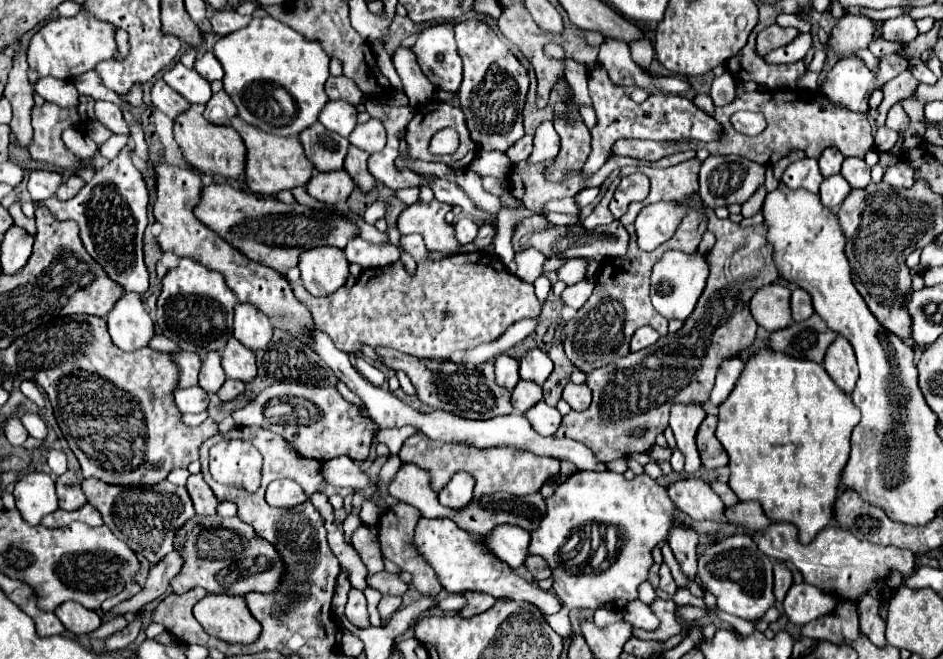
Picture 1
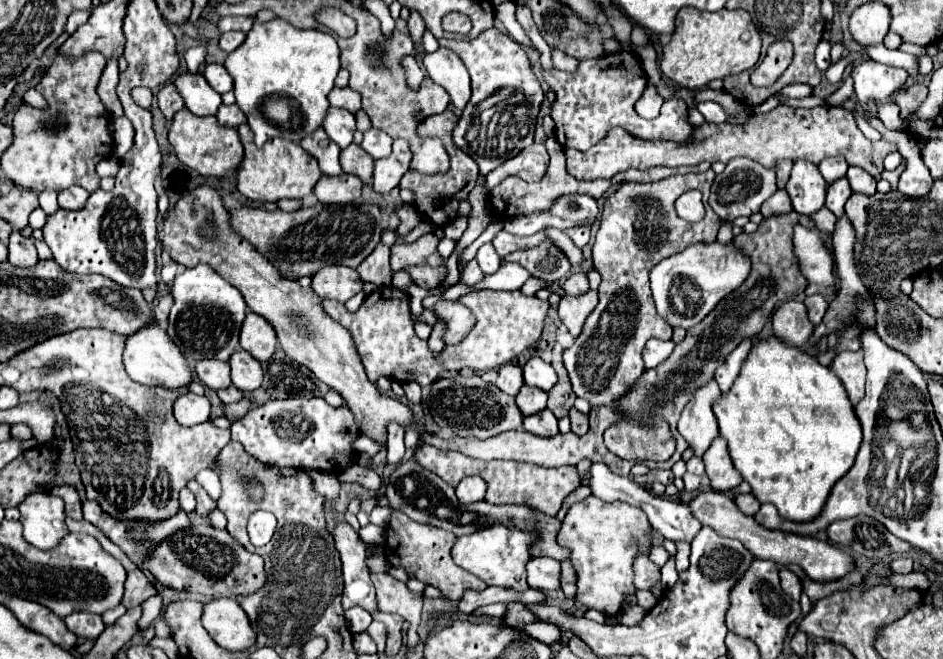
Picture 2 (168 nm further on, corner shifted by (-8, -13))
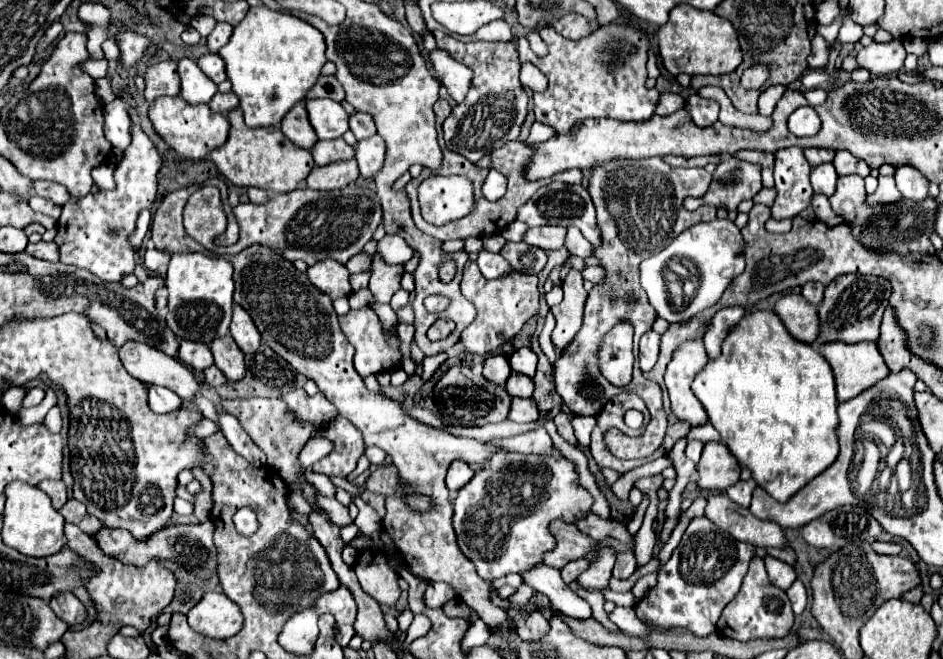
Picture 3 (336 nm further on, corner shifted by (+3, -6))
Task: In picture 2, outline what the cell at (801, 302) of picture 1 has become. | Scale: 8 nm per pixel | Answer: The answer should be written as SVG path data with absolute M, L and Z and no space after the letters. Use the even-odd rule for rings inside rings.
M814 294L814 296L808 296L808 298L804 300L804 304L806 304L806 308L808 308L808 318L810 318L810 322L812 322L814 326L818 326L818 324L822 322L826 310L828 310L826 298L824 298L822 294Z

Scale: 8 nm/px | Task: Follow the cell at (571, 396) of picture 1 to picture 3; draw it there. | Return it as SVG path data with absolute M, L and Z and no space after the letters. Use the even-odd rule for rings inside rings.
M561 411L561 413L555 417L555 425L557 425L559 435L561 435L567 443L571 443L573 447L577 447L577 437L575 437L575 433L573 433L573 427L571 427L571 421L569 421L569 415L567 415L565 411Z

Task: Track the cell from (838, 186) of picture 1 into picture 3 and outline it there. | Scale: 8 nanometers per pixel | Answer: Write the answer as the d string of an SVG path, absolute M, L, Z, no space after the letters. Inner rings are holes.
M825 163L819 165L811 171L811 187L817 195L833 195L835 191L835 181L837 181L837 173L833 163Z

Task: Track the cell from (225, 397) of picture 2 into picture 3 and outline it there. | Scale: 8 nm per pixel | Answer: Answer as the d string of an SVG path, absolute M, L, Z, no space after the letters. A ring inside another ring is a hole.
M209 367L203 371L203 383L209 387L221 387L225 381L225 375L217 367Z

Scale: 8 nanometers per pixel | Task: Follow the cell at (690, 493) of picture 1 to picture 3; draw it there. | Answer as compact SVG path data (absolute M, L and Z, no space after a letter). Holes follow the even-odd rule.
M723 493L707 497L705 517L735 539L753 543L753 547L787 547L787 537L777 523L757 519L749 509L737 507Z

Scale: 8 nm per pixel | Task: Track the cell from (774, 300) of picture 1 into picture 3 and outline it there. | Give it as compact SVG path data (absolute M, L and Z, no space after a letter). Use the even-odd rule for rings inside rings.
M799 293L783 295L777 305L775 313L783 319L785 329L799 341L813 343L819 333L819 319L817 309L809 305Z

